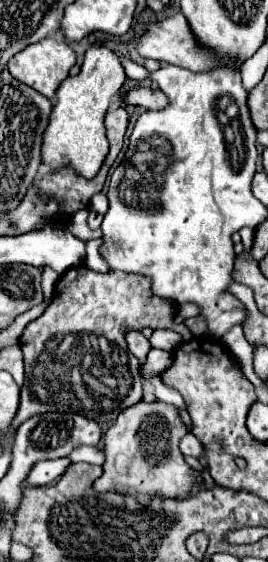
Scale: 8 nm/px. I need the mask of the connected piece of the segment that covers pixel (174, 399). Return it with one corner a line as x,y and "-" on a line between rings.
153,376
153,378
149,380
149,384
151,384
151,388
153,388
153,394
157,396
157,400
163,400
163,402
169,402
169,404
173,404
173,406
185,408
181,394
179,394
177,390
173,390
173,388
165,386
165,384
161,382
161,378
159,378
159,376

